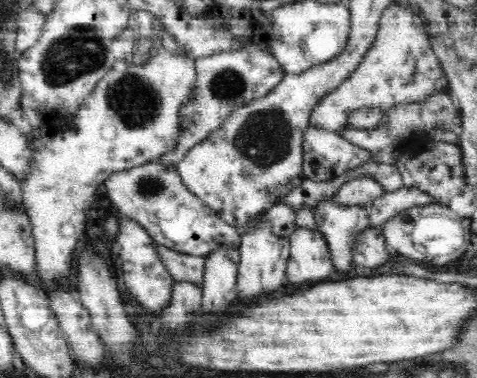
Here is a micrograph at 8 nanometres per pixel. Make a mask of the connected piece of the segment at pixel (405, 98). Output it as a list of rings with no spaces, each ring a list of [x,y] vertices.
[[[392,1],[384,10],[376,39],[365,60],[336,91],[318,102],[312,109],[309,124],[336,131],[348,124],[349,114],[353,110],[362,107],[386,110],[391,106],[422,101],[430,98],[430,95],[438,94],[446,84],[448,78],[426,34],[426,21],[418,15],[414,6]]]

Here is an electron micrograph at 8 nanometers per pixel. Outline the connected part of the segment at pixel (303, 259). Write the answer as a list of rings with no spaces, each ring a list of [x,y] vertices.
[[[298,228],[290,235],[290,260],[287,264],[287,288],[325,282],[332,274],[331,254],[322,233],[315,228]]]

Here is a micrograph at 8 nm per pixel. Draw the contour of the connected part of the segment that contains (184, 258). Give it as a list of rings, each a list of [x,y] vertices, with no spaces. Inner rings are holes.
[[[158,245],[158,255],[162,259],[164,266],[168,268],[170,274],[180,282],[193,282],[202,287],[204,280],[204,257],[191,256],[190,254],[180,254],[175,250],[166,249],[165,246]]]

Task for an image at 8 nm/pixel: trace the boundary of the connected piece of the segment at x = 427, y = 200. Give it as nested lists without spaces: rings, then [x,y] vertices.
[[[400,186],[394,192],[384,192],[380,198],[376,198],[368,207],[370,224],[374,228],[382,228],[384,222],[398,216],[400,212],[406,212],[414,206],[426,206],[433,202],[433,196],[422,192],[419,188]]]

